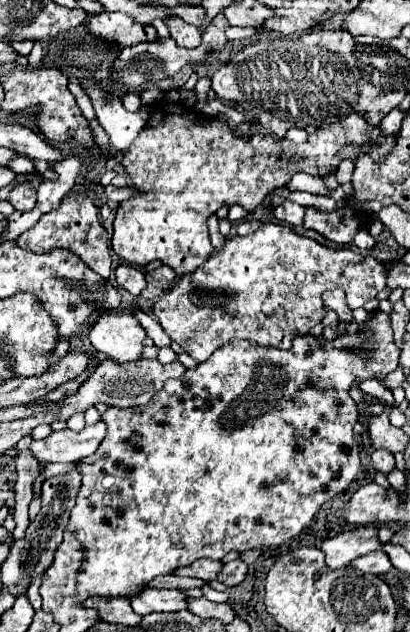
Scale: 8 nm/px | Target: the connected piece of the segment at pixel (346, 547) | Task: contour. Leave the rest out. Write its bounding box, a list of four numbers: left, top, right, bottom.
[320,527,382,569]

